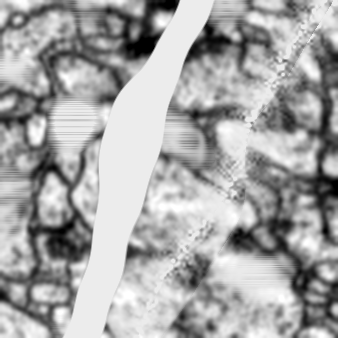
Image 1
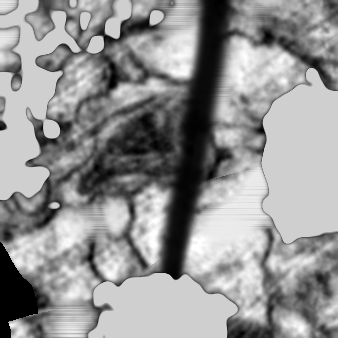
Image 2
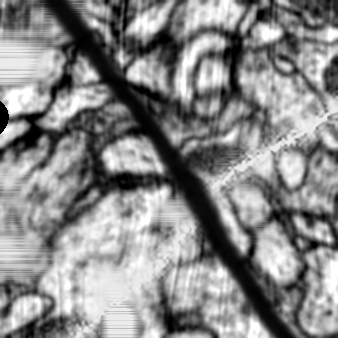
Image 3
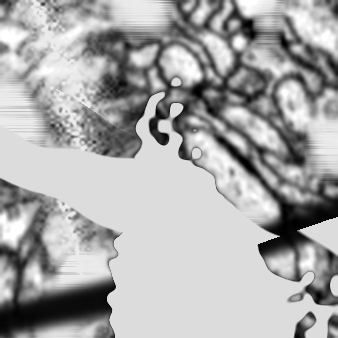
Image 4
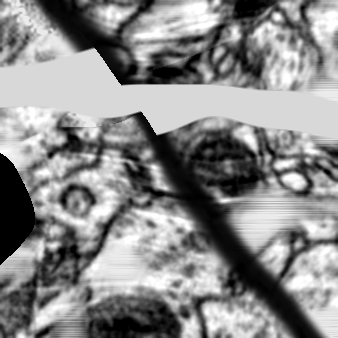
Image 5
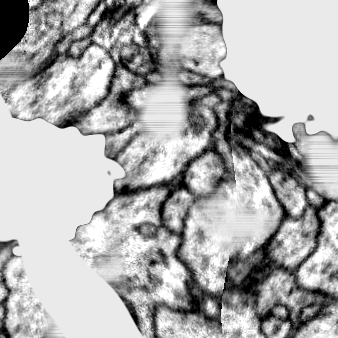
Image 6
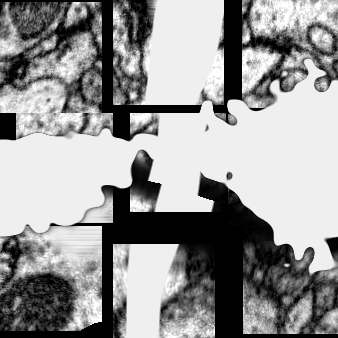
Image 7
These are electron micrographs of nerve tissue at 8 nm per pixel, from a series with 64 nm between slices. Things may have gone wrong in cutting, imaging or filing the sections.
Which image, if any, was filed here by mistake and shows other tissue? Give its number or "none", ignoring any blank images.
none

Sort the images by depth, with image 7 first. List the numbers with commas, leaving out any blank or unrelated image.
7, 2, 6, 4, 5, 3, 1

